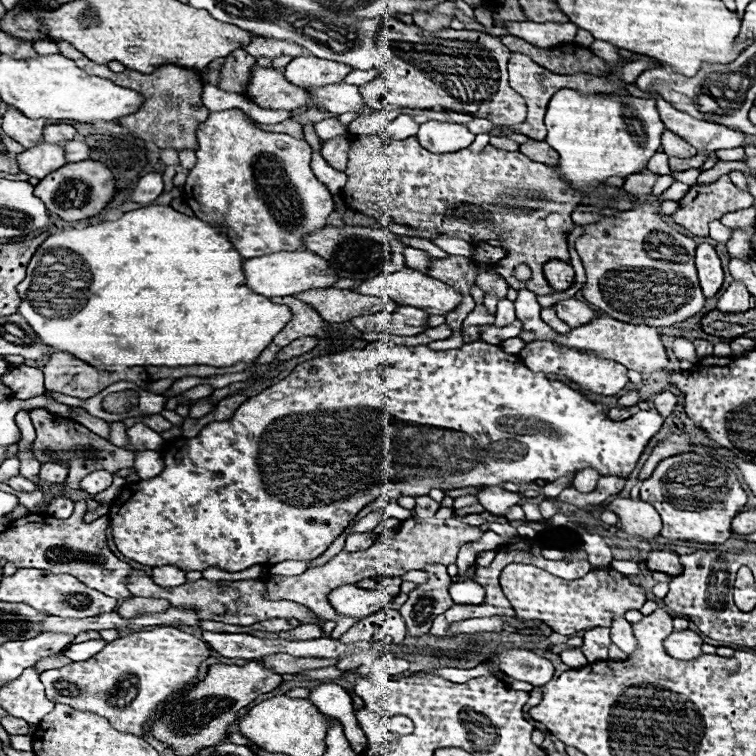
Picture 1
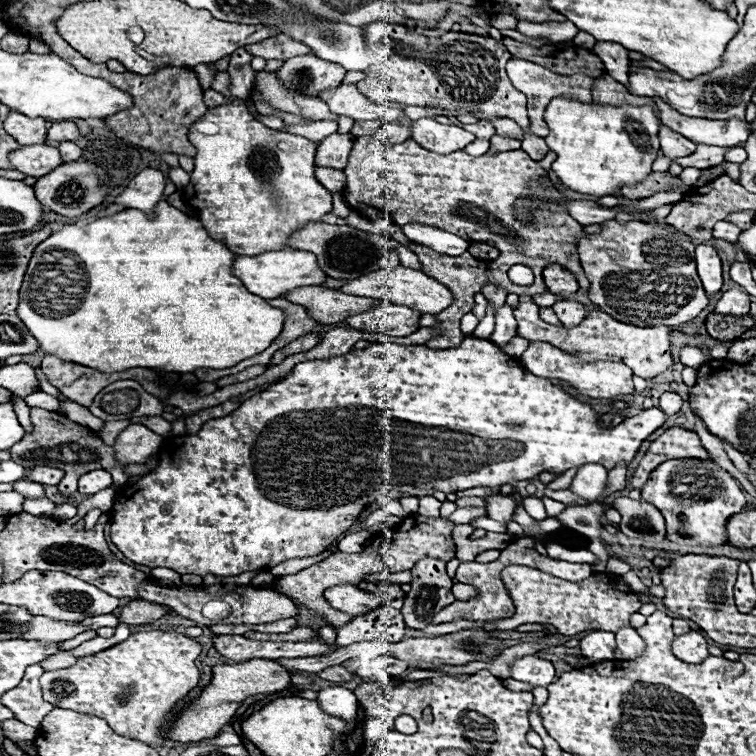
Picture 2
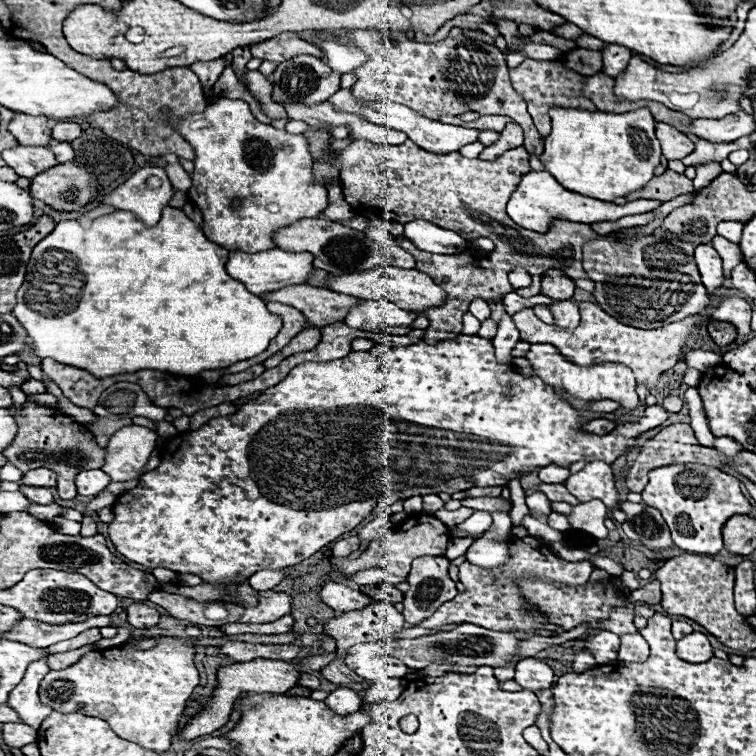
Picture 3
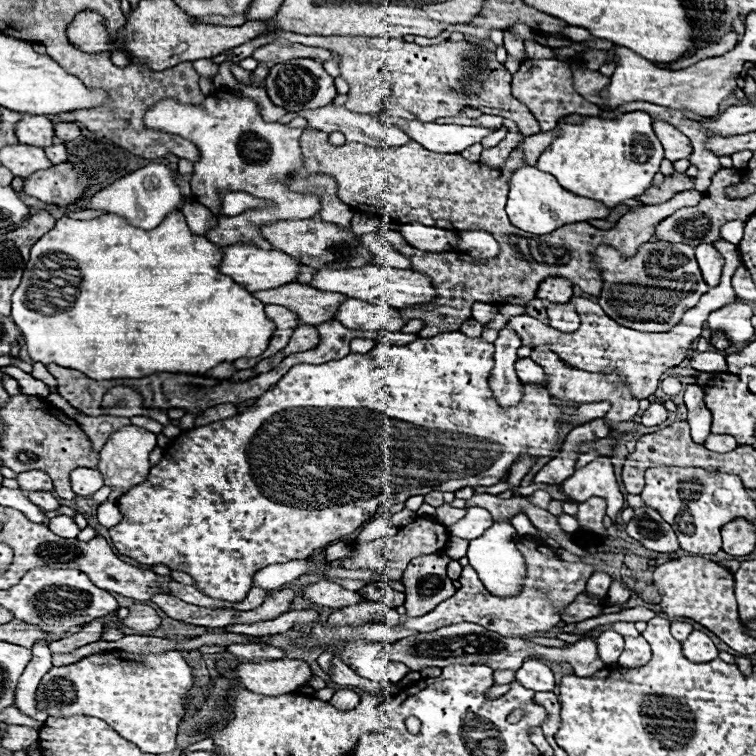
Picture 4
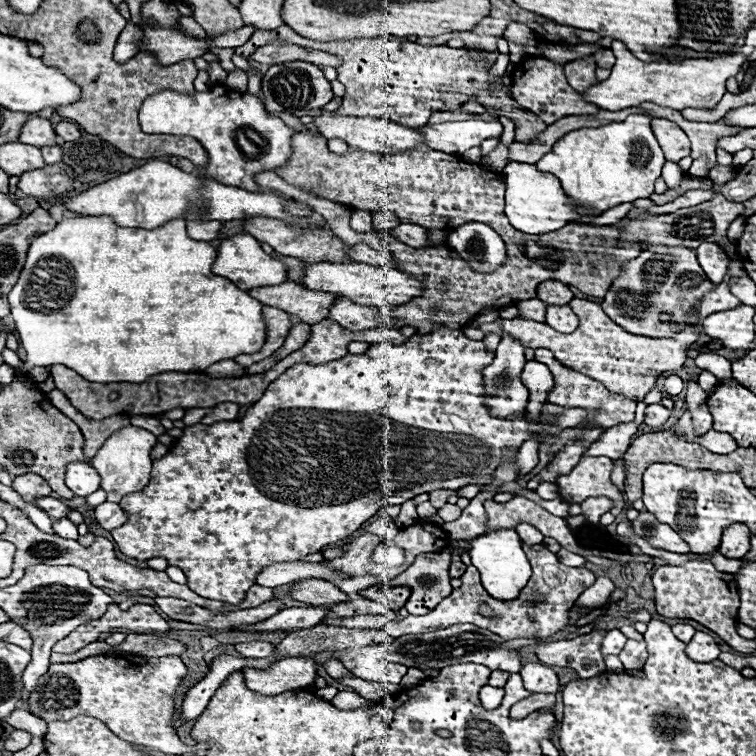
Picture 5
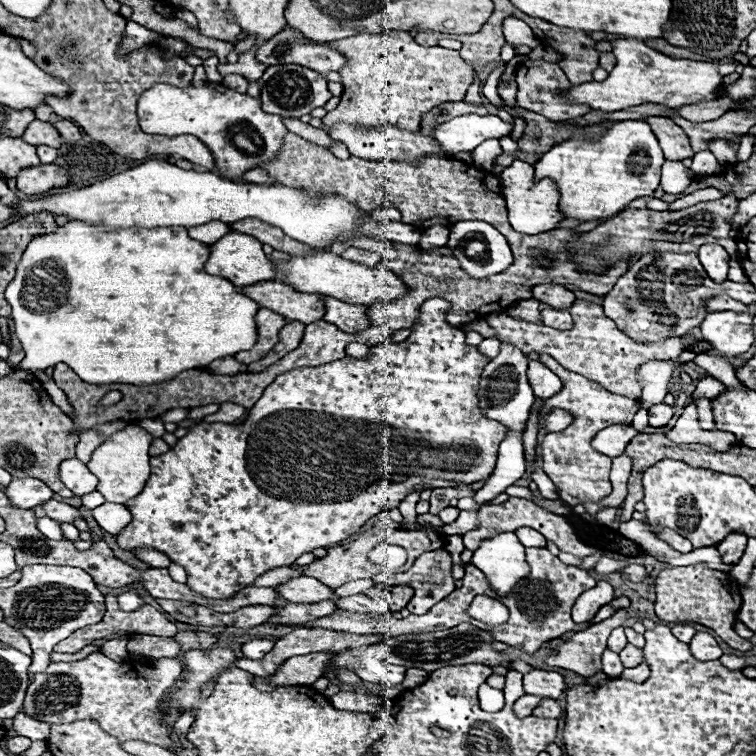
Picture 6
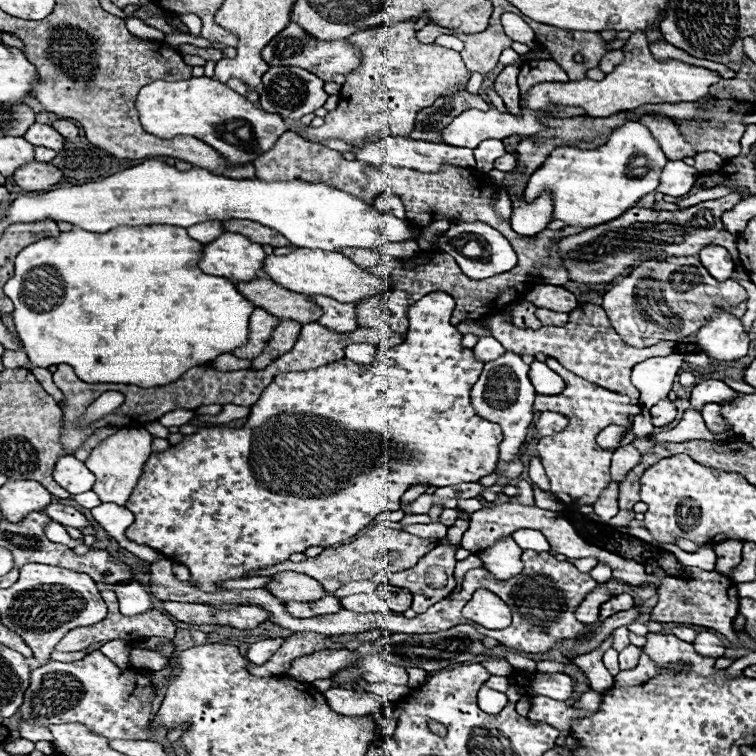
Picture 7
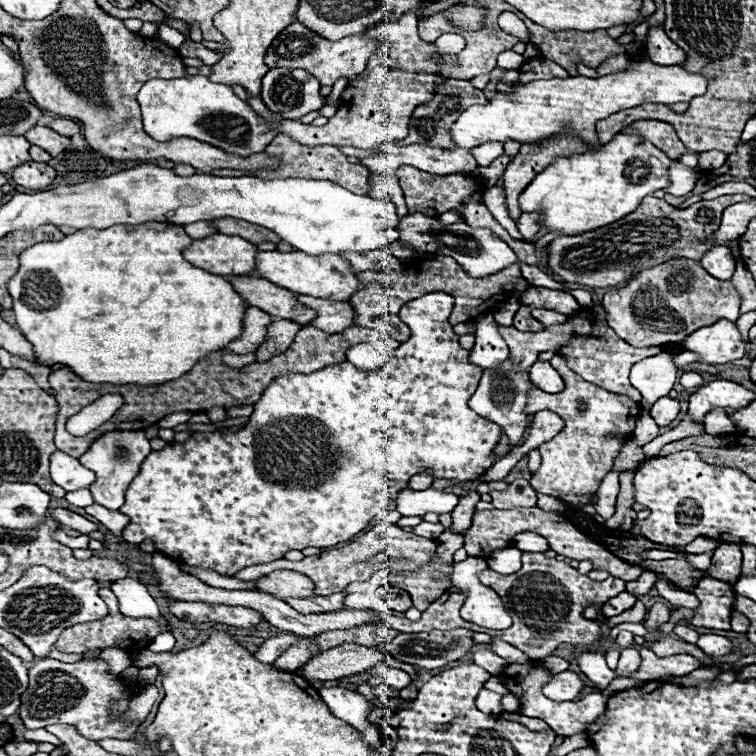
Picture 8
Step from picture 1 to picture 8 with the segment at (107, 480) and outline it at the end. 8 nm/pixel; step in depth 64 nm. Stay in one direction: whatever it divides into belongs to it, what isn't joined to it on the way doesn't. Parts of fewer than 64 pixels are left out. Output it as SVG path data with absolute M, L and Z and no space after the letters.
M56 450L50 456L50 476L54 484L62 486L66 492L88 488L94 482L94 472L86 470L78 458L70 458L66 452Z

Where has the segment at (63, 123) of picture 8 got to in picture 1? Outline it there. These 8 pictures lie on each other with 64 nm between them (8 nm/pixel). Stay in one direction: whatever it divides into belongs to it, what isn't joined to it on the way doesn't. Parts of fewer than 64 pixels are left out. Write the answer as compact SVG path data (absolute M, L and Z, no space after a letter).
M50 124L44 130L44 142L66 142L74 138L76 138L76 130L70 124Z

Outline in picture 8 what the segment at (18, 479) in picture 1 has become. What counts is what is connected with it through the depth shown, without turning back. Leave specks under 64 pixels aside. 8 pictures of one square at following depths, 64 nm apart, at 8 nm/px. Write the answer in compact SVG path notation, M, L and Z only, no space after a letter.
M56 508L52 514L50 514L58 524L62 524L64 528L72 528L72 530L78 530L80 534L90 534L94 530L98 530L98 526L90 520L86 520L84 516L76 514L76 512L70 512L66 508Z

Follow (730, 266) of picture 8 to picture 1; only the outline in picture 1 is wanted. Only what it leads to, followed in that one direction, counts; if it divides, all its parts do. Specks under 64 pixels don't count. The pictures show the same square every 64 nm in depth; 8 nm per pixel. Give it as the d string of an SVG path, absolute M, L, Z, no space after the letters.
M700 244L696 248L696 268L698 268L698 278L706 298L714 296L722 286L724 272L722 272L720 258L710 244Z

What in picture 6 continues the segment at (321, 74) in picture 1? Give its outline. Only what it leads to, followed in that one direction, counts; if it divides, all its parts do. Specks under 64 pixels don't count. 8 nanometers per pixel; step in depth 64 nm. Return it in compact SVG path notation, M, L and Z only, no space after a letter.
M268 66L260 84L262 110L266 110L268 114L278 114L282 118L300 118L304 114L310 114L314 108L324 106L332 98L326 86L326 78L302 66Z

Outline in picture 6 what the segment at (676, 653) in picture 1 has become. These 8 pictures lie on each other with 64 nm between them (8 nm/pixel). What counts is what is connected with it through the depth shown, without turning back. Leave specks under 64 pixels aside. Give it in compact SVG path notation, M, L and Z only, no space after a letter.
M698 632L698 634L692 638L690 650L692 650L692 654L694 654L698 660L702 660L702 662L706 662L706 660L718 660L718 658L722 656L722 648L718 646L716 638L710 636L710 634L706 634L706 632Z

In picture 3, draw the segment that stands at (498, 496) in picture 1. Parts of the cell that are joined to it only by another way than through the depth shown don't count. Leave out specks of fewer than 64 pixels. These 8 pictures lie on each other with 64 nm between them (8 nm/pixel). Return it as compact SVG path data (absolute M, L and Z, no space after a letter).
M492 514L494 524L490 530L486 530L480 538L474 540L474 544L468 548L468 562L474 566L504 566L510 562L510 550L508 542L512 538L512 522L510 514Z

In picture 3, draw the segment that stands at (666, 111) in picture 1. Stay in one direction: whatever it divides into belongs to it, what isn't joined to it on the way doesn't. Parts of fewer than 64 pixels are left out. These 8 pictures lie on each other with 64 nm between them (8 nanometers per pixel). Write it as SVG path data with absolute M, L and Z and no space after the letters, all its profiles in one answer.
M728 114L720 120L692 120L692 132L710 142L734 142L740 136L752 134L752 120L748 114Z

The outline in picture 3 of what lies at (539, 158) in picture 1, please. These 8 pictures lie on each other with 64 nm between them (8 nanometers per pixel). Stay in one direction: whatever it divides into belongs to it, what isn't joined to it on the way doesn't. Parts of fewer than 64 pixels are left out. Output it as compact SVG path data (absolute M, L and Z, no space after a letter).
M358 30L342 38L334 38L340 44L354 42L368 60L354 68L356 84L352 94L362 102L392 100L404 104L426 118L438 120L440 116L458 116L464 112L498 114L508 116L524 128L524 146L530 154L542 154L540 134L534 126L532 116L526 110L526 102L510 86L506 60L496 46L466 36L446 38L434 44L420 44L408 40L404 34L378 34L376 30Z

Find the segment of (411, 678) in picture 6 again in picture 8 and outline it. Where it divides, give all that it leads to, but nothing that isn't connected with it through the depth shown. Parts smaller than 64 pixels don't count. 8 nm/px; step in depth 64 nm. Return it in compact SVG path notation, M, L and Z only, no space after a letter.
M342 644L338 648L330 648L314 658L310 658L302 672L306 680L338 680L344 676L354 676L360 672L370 670L374 664L386 662L394 668L400 668L410 674L413 681L418 680L418 675L413 665L396 660L392 654L384 654L382 650L368 648L362 644Z

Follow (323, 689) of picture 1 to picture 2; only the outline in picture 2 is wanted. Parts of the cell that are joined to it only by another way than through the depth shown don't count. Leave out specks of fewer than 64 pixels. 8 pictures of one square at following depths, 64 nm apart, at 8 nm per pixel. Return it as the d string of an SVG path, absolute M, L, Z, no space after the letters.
M326 688L318 692L318 704L330 716L338 716L342 720L354 720L358 714L358 698L348 688Z

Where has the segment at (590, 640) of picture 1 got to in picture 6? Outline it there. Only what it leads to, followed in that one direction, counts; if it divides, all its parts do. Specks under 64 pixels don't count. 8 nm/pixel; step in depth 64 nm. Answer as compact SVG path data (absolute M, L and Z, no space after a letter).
M622 626L614 628L612 634L610 634L610 638L608 638L608 650L618 652L618 650L622 650L622 646L626 646L626 644L628 644L628 640L626 640L624 628L622 628Z

